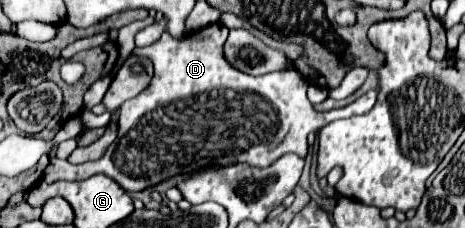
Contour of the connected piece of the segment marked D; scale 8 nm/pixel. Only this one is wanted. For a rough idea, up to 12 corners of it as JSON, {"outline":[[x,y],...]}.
{"outline":[[221,22],[131,56],[155,66],[99,160],[127,192],[283,154],[377,92],[317,112],[297,70],[247,76]]}

